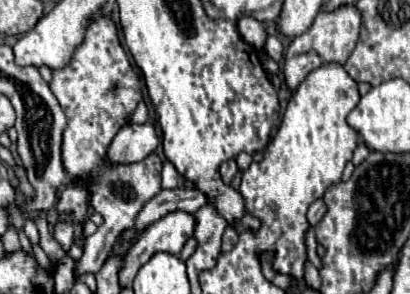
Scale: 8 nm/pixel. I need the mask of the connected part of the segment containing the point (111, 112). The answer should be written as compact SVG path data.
M112 17L90 19L86 35L76 47L70 63L52 71L50 89L68 117L62 137L62 165L68 183L84 181L92 209L104 217L104 225L86 239L84 255L78 261L76 273L98 273L108 259L118 235L130 227L130 223L134 223L138 211L162 189L162 161L154 153L138 163L106 163L108 147L114 135L130 121L136 105L144 97L140 73L132 67L126 51L122 49Z

